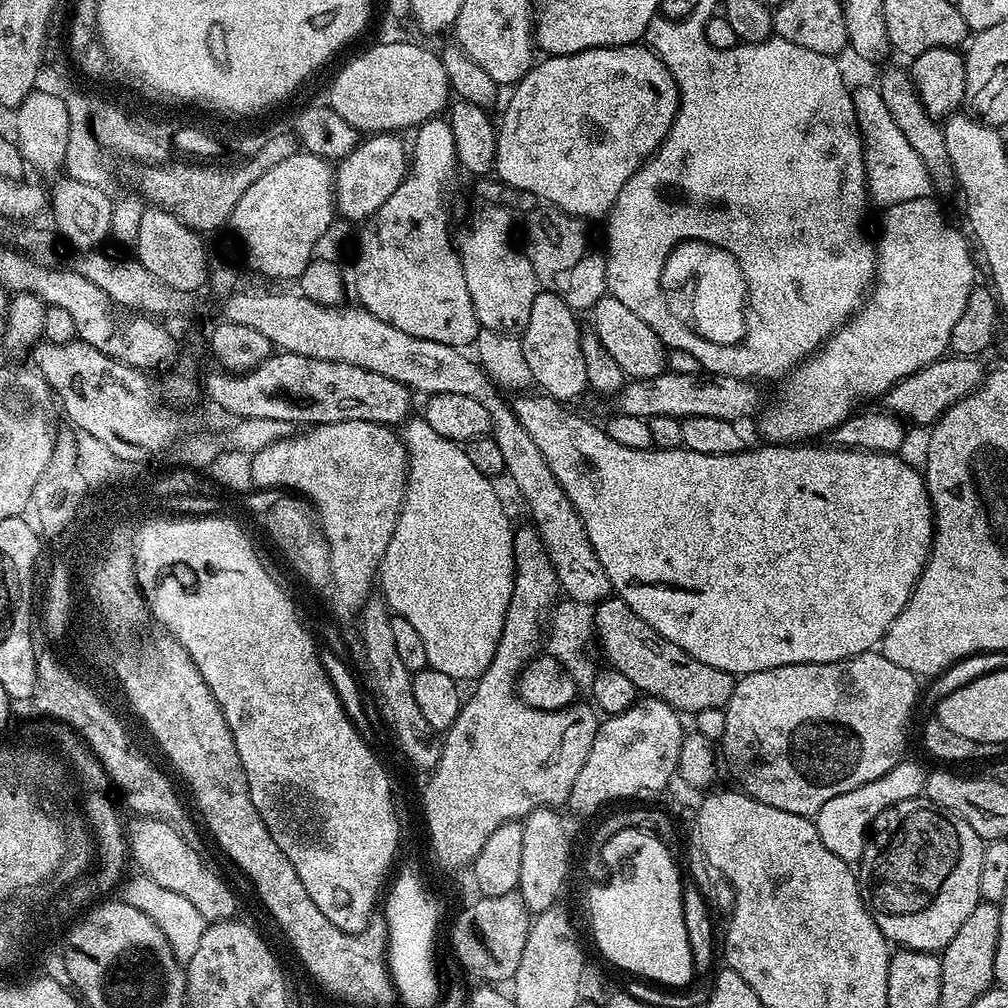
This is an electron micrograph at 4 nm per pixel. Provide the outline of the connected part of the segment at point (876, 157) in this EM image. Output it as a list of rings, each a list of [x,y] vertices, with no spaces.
[[[864,84],[851,89],[856,117],[860,123],[860,136],[864,140],[864,165],[868,171],[868,194],[873,205],[887,206],[898,202],[910,202],[914,198],[932,196],[934,181],[914,146],[906,142],[906,134],[894,126],[886,102],[882,102],[879,87]]]

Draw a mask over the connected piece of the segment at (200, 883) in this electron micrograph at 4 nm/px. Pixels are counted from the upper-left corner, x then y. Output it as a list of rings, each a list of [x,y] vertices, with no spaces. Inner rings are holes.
[[[141,815],[127,825],[127,841],[131,859],[141,873],[150,877],[158,886],[166,886],[166,890],[174,890],[174,894],[182,894],[182,898],[190,901],[202,914],[205,922],[230,920],[237,915],[236,896],[232,888],[184,841],[184,836],[166,819]]]

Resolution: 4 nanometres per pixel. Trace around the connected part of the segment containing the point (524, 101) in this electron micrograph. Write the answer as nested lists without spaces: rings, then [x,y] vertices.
[[[643,43],[627,44],[617,48],[591,48],[569,56],[548,56],[541,64],[540,61],[533,63],[532,68],[515,84],[511,92],[512,97],[504,108],[504,117],[498,120],[496,129],[495,175],[500,175],[502,183],[509,184],[520,192],[529,192],[530,195],[537,196],[540,199],[537,201],[553,208],[560,208],[568,215],[583,218],[588,222],[595,216],[607,217],[608,211],[618,198],[618,193],[622,191],[622,186],[626,186],[631,176],[656,153],[674,122],[676,111],[680,108],[680,91],[670,70],[652,53],[652,49]]]

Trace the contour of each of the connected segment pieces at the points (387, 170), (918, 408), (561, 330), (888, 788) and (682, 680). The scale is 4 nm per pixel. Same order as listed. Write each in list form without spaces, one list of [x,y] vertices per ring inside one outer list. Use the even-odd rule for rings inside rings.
[[[392,132],[372,134],[334,168],[336,210],[349,222],[363,222],[372,216],[408,175],[410,156],[406,144]],[[368,140],[368,141],[367,141]],[[357,220],[357,221],[356,221]]]
[[[945,355],[935,360],[930,366],[902,378],[894,387],[882,396],[883,407],[893,416],[903,418],[905,421],[913,420],[916,424],[931,426],[940,419],[940,415],[950,406],[975,392],[977,386],[984,381],[986,368],[980,365],[979,359],[971,356]]]
[[[540,290],[531,307],[529,324],[519,337],[535,387],[561,402],[578,399],[588,388],[586,361],[582,359],[580,349],[582,325],[576,321],[576,316],[577,313],[569,304],[562,302],[558,294]]]
[[[904,758],[890,770],[886,770],[882,778],[874,778],[874,782],[866,782],[854,790],[846,790],[846,794],[838,794],[838,798],[830,798],[830,802],[826,802],[826,806],[822,806],[822,810],[818,810],[814,817],[816,829],[826,850],[830,850],[830,854],[838,854],[838,858],[843,860],[859,861],[864,854],[866,833],[878,814],[898,802],[917,799],[924,791],[925,775],[926,768]]]
[[[619,598],[601,600],[595,605],[595,639],[600,639],[604,647],[604,656],[611,667],[622,670],[634,686],[649,697],[656,697],[680,714],[695,714],[702,710],[724,708],[730,702],[730,694],[734,694],[737,677],[726,670],[718,670],[718,666],[706,666],[706,662],[698,662],[694,654],[686,654],[682,646],[674,646],[670,638],[662,638],[654,626],[642,622],[630,606]]]

